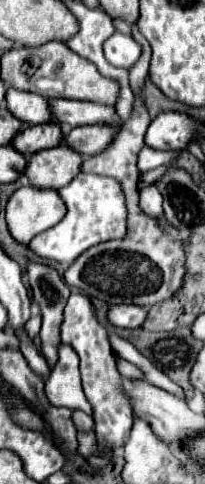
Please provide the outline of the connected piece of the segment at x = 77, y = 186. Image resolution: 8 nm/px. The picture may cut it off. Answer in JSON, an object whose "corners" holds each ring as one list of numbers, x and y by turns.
{"corners":[[80,172,74,180,70,180,58,192,66,202,68,212,54,228,40,232,30,242,30,248,38,256,70,264,82,252,86,252,88,248,92,248,100,242,108,242,108,240,126,236,126,202,124,202,124,192,122,192,122,186,118,180,108,178,108,176]]}

